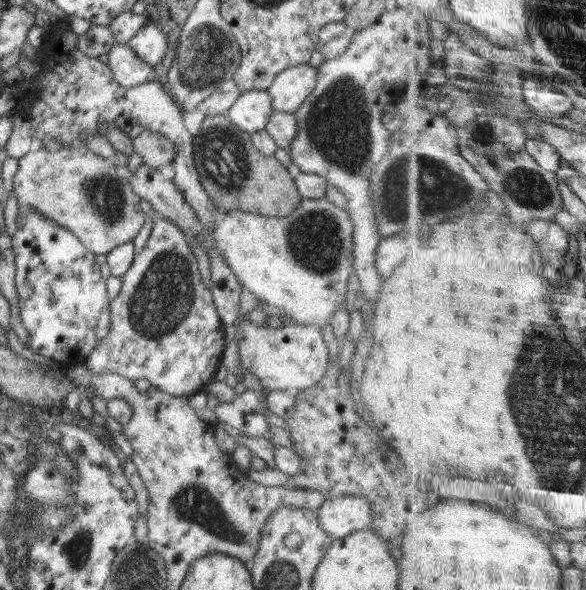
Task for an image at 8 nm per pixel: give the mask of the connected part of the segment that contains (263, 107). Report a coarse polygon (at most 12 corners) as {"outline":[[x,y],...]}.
{"outline":[[250,90],[226,115],[240,130],[265,128],[273,111],[267,91]]}

